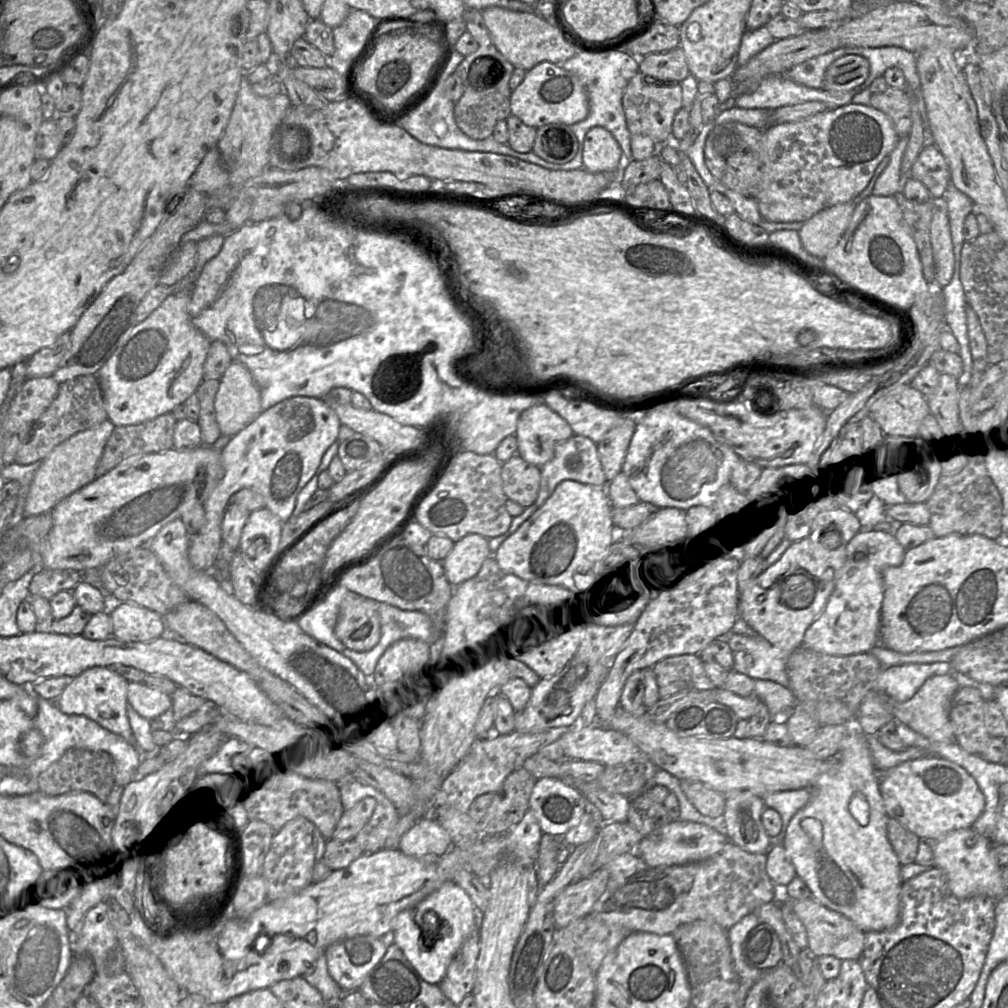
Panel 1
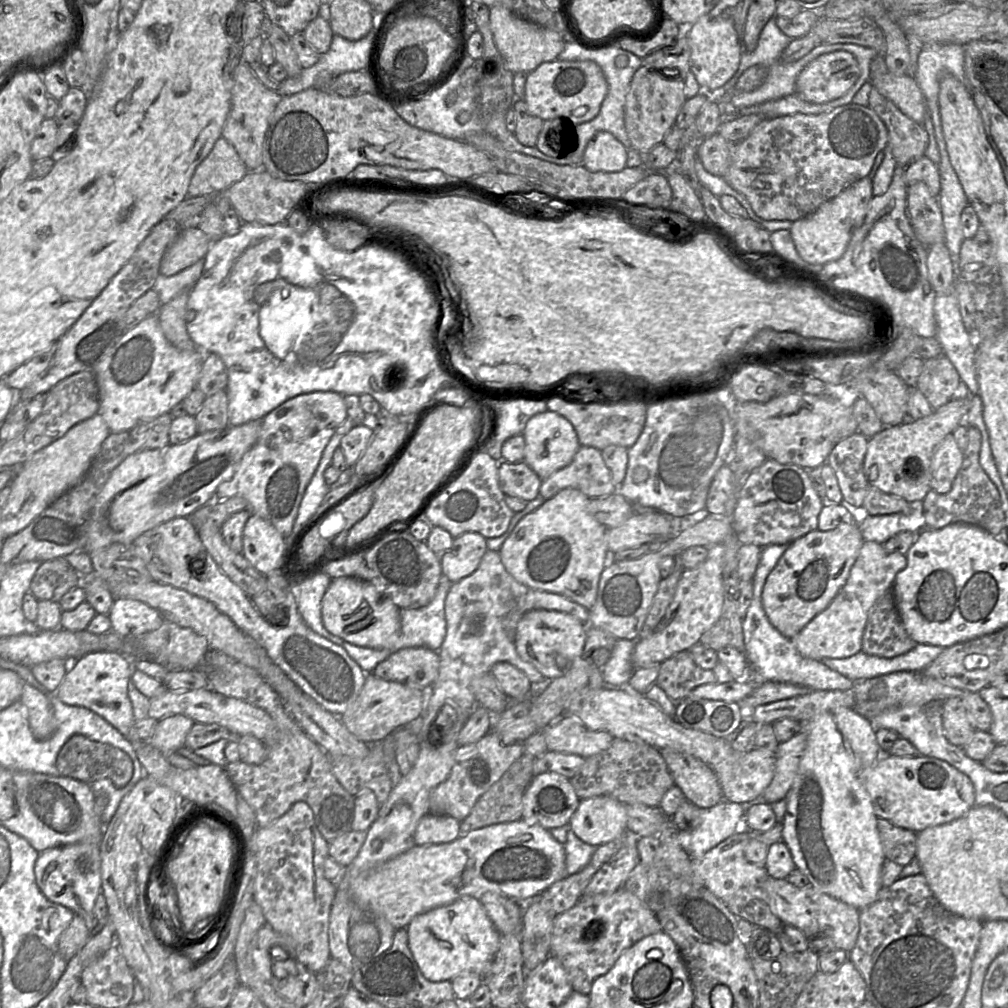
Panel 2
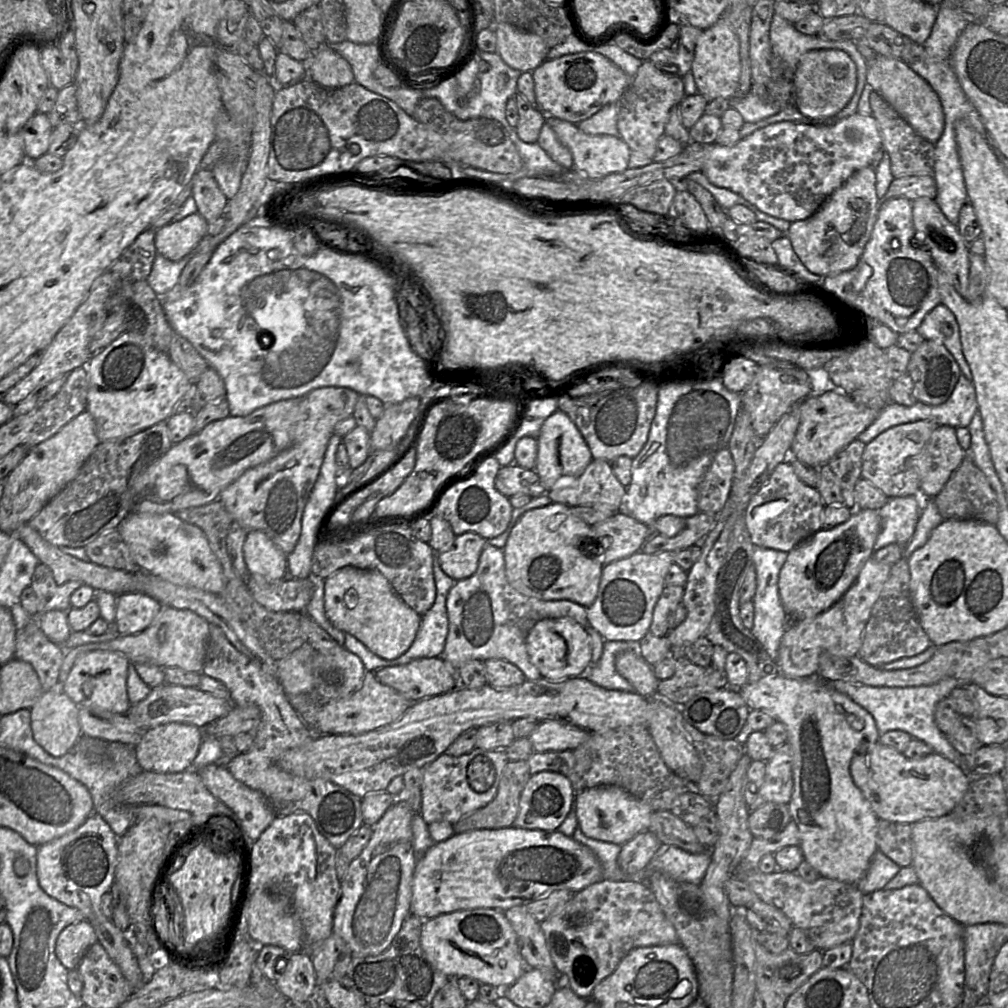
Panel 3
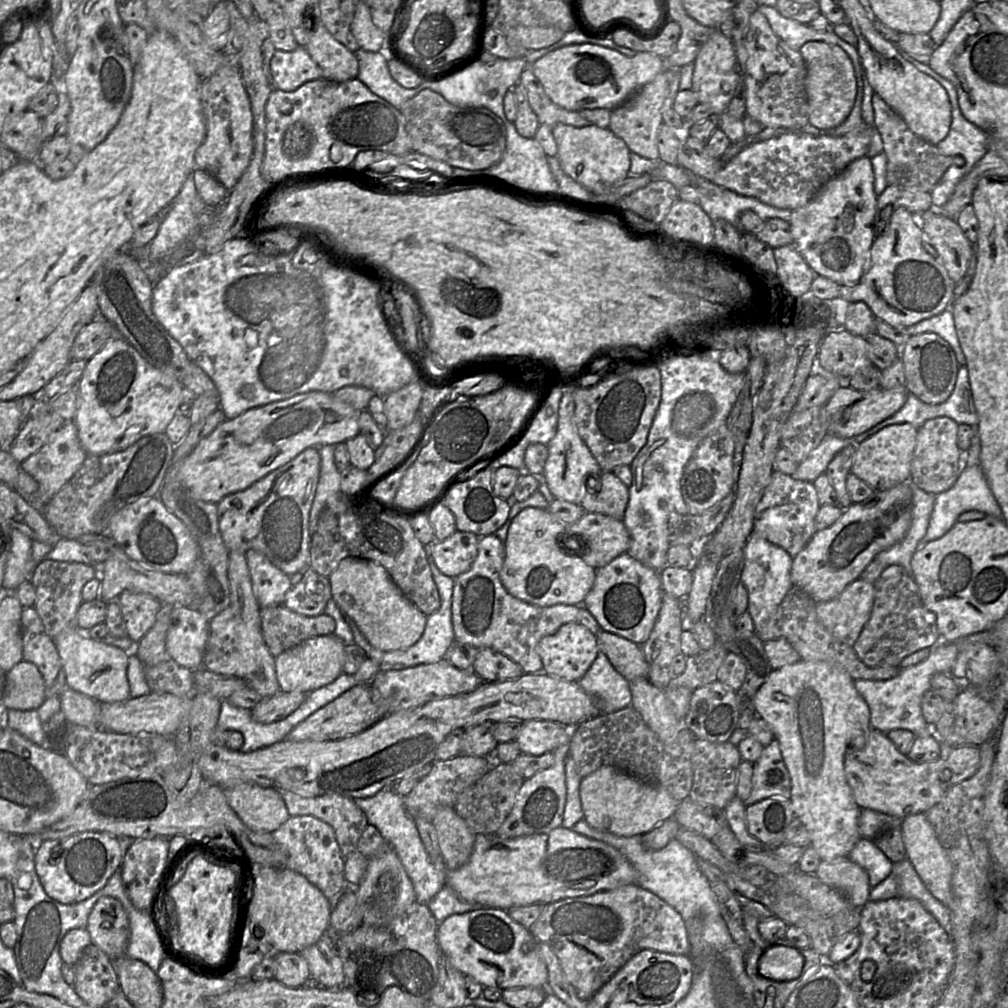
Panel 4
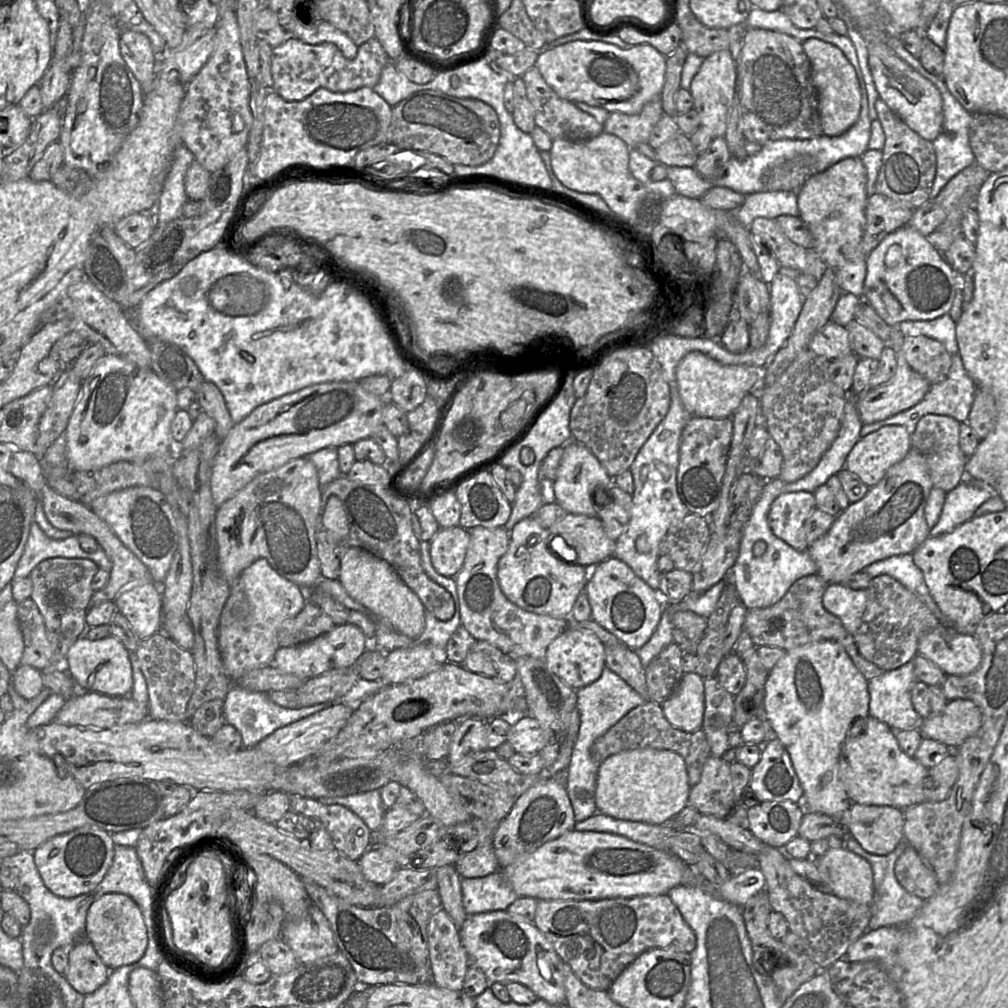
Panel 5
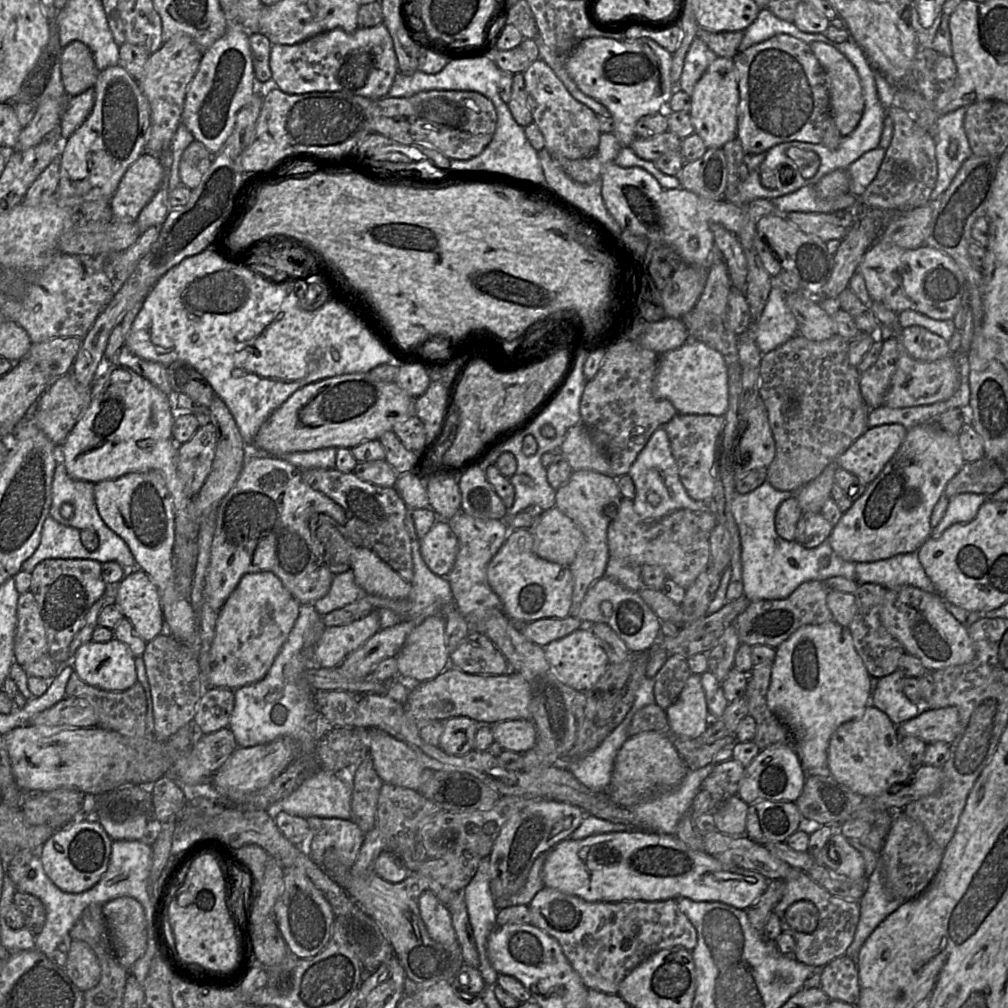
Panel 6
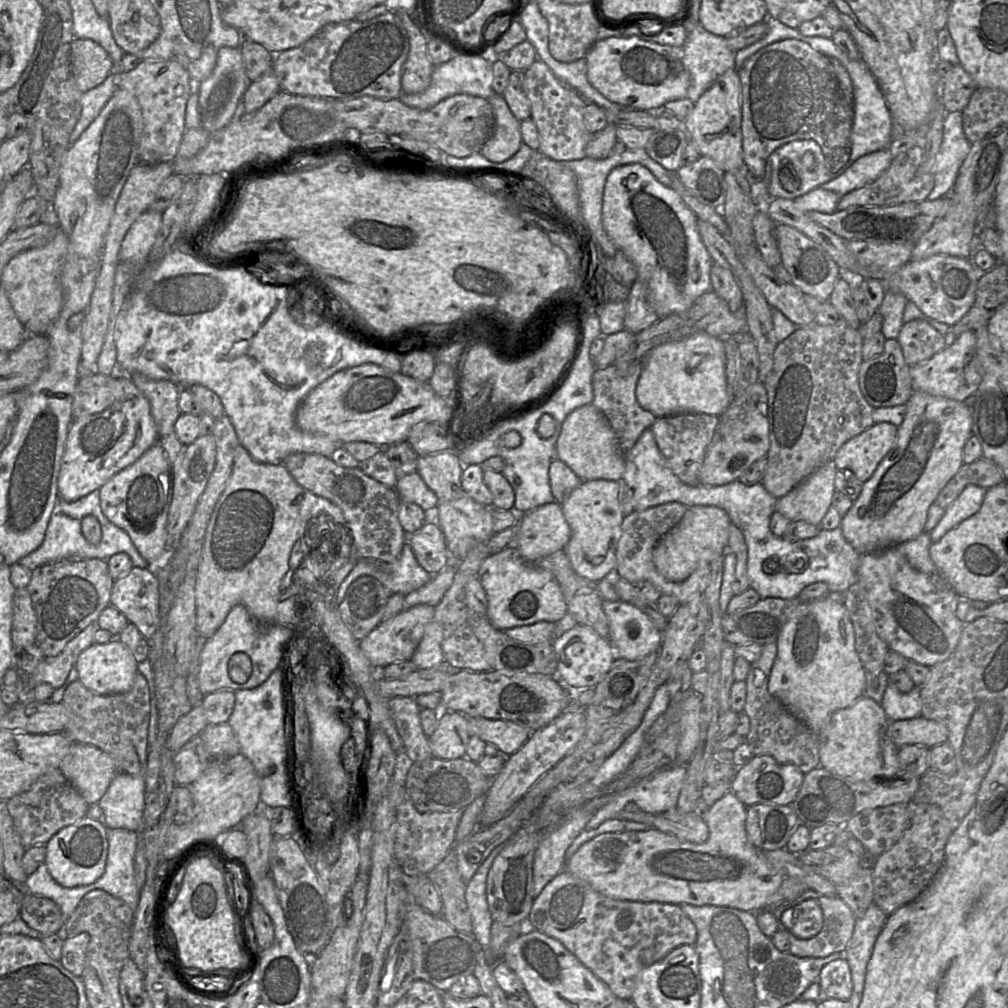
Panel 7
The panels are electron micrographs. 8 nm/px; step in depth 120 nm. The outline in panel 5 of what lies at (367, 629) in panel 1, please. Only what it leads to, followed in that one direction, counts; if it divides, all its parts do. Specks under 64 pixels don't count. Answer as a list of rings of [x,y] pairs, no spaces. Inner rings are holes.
[[[350,547],[340,560],[338,580],[351,598],[387,620],[394,631],[411,639],[419,637],[424,631],[425,608],[421,600],[385,560],[363,548]]]

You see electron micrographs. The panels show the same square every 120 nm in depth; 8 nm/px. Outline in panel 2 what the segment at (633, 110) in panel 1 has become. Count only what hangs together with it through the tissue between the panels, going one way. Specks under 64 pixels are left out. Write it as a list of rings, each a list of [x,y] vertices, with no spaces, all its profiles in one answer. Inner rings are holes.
[[[641,65],[630,82],[625,98],[624,124],[631,148],[639,153],[648,153],[657,144],[662,143],[686,101],[684,81],[669,78],[670,75],[663,74],[660,70],[648,69]]]

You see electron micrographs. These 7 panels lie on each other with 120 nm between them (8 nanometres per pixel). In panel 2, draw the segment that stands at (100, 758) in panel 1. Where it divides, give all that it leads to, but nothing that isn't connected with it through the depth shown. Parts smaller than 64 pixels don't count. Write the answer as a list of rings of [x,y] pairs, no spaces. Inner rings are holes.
[[[75,735],[60,749],[56,767],[59,776],[91,784],[116,773],[119,757],[121,750]]]

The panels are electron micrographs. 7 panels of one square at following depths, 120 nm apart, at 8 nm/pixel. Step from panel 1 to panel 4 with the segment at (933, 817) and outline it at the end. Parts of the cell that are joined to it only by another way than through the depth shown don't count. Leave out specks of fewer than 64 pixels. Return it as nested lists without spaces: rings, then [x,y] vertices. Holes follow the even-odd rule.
[[[872,728],[867,743],[860,750],[847,749],[844,771],[854,799],[860,808],[875,810],[899,820],[909,815],[925,813],[936,805],[946,792],[941,773],[946,768],[944,759],[916,763],[902,754],[887,737]]]

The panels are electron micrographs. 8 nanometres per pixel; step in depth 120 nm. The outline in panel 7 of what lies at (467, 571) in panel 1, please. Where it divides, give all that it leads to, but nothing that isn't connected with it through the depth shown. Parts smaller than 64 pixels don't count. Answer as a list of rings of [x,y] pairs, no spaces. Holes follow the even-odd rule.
[[[431,518],[414,534],[407,535],[419,565],[431,575],[445,568],[449,559],[446,539],[436,520]]]

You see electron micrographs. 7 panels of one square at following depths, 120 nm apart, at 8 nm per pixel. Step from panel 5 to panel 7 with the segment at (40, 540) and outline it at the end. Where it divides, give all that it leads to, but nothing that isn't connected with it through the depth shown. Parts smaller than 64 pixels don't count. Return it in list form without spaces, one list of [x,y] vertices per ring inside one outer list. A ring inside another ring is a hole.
[[[55,511],[49,520],[45,537],[42,544],[34,551],[29,553],[28,555],[24,556],[20,559],[19,563],[31,570],[35,569],[36,567],[48,563],[57,562],[60,560],[84,560],[84,559],[94,559],[91,557],[95,557],[97,553],[104,552],[104,541],[101,540],[97,545],[92,545],[87,542],[81,532],[81,520],[71,518],[60,511]]]

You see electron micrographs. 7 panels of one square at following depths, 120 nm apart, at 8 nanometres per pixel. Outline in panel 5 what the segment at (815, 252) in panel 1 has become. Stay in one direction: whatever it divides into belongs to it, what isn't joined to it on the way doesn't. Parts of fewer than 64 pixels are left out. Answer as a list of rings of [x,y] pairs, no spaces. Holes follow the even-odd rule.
[[[848,157],[810,176],[799,189],[797,200],[799,217],[812,234],[815,251],[834,269],[841,290],[860,298],[867,273],[867,256],[862,250],[868,198],[866,182],[867,173],[861,157]]]

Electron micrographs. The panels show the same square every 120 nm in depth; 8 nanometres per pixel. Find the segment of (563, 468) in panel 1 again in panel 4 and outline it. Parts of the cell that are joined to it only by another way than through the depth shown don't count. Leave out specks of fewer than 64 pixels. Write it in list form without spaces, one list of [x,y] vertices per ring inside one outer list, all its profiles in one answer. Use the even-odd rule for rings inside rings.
[[[601,471],[598,480],[589,476],[586,480],[586,494],[580,506],[585,512],[601,513],[618,520],[623,520],[629,501],[628,487],[613,472]],[[601,482],[601,489],[594,492],[592,489]]]

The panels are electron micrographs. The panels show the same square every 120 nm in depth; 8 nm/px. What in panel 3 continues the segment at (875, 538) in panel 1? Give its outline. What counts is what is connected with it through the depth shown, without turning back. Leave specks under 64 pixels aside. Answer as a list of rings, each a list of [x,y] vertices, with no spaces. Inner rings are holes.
[[[872,555],[855,582],[834,605],[812,620],[792,623],[781,638],[776,659],[778,673],[792,678],[810,677],[817,673],[819,656],[825,651],[839,657],[858,656],[872,607],[889,577],[891,566],[877,562]]]

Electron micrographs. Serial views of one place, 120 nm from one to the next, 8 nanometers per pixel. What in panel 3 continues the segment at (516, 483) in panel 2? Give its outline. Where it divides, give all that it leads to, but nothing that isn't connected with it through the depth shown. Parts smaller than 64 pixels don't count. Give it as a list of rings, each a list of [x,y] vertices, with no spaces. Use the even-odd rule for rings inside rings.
[[[515,462],[500,467],[495,477],[495,487],[507,497],[526,494],[535,498],[548,491],[534,469],[525,469]]]

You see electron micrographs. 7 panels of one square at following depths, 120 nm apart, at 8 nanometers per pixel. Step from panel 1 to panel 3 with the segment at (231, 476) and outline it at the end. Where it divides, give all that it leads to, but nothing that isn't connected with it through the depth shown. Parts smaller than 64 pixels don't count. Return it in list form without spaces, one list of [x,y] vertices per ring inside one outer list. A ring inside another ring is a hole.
[[[347,387],[316,388],[300,398],[297,422],[290,429],[291,445],[272,460],[245,471],[219,494],[218,500],[247,533],[261,531],[288,555],[301,533],[302,514],[316,482],[335,425],[353,415],[361,394]]]

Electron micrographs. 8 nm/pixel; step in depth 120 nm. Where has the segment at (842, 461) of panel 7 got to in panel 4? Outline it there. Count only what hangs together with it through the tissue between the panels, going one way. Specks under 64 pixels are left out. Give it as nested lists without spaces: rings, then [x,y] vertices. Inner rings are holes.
[[[910,423],[893,424],[856,445],[851,473],[876,491],[884,491],[910,481],[911,463],[916,447],[918,428]]]

